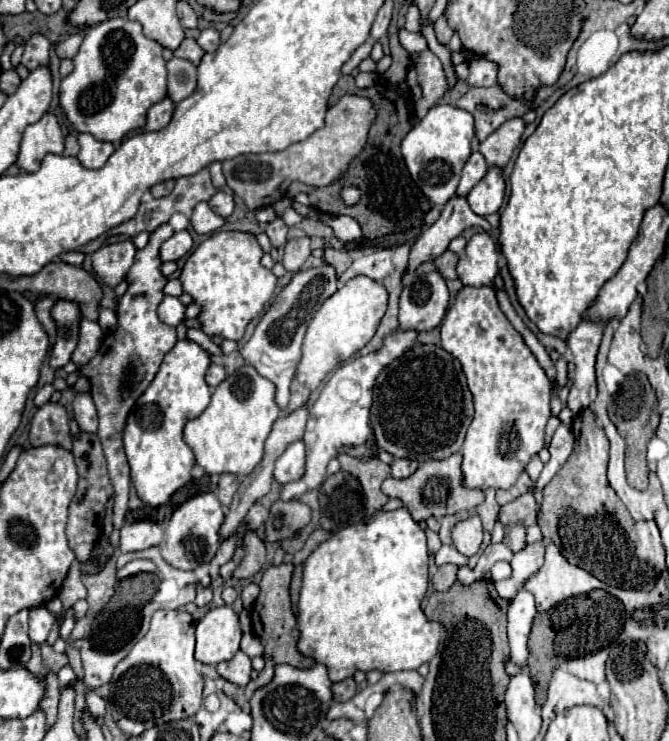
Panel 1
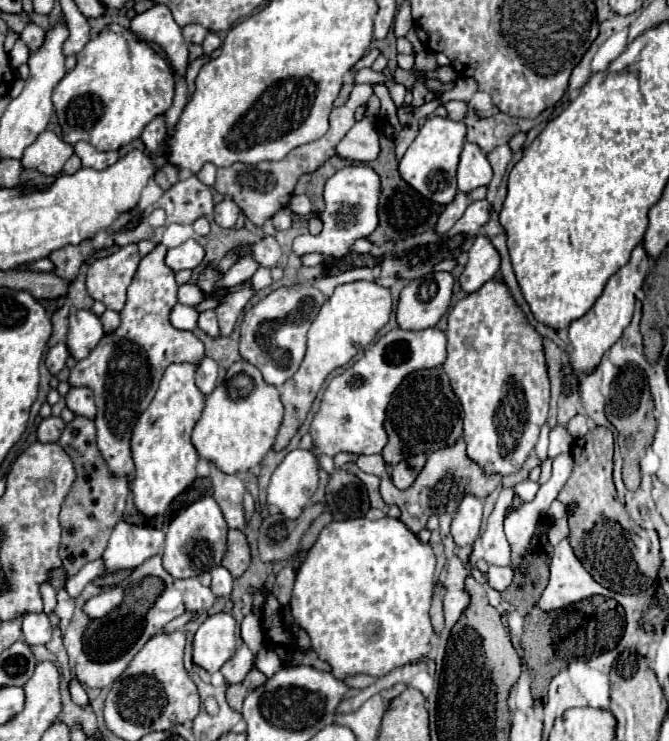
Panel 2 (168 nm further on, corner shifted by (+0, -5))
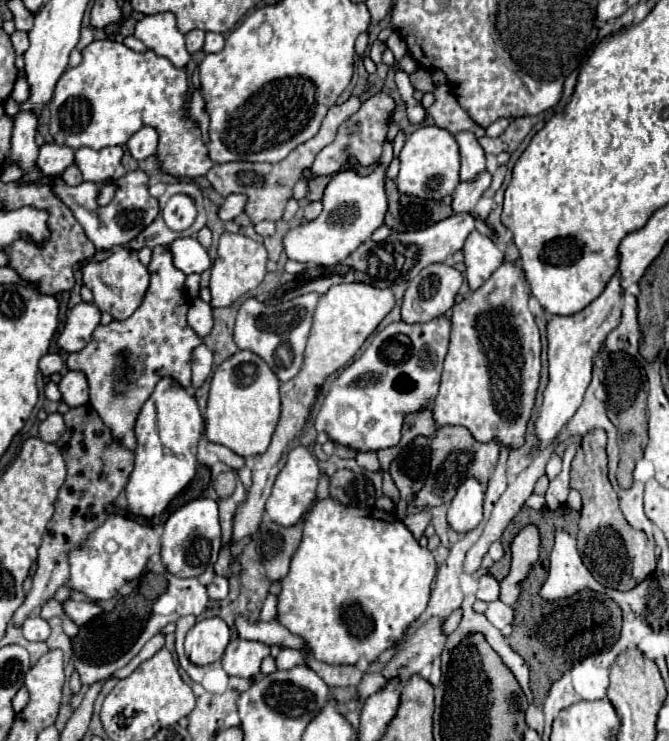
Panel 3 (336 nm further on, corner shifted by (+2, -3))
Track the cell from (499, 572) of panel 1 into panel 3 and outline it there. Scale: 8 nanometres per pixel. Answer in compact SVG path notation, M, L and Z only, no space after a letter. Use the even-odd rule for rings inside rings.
M481 576L479 578L479 592L477 600L483 602L493 602L499 598L499 582L493 576Z

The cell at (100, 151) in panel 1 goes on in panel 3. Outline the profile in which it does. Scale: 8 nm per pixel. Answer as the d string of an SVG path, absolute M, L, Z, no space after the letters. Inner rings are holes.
M109 146L101 150L79 148L75 150L75 166L81 170L83 180L105 182L113 178L121 166L123 150L121 146Z

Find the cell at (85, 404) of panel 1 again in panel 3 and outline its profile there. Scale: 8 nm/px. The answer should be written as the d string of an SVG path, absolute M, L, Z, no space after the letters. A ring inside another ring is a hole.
M67 370L59 382L59 390L63 394L63 402L71 408L83 406L89 402L87 392L87 378L79 370Z

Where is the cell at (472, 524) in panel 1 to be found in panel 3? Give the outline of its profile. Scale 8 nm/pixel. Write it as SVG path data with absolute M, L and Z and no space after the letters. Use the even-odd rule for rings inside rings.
M467 478L459 486L455 498L451 500L447 520L453 530L469 532L481 522L481 518L483 518L483 486L475 478Z

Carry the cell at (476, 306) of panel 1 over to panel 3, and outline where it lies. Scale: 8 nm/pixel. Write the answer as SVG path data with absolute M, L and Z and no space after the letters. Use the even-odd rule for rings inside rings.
M503 262L481 288L453 306L451 344L445 358L439 396L433 404L433 420L437 422L437 426L465 426L471 430L475 440L489 442L493 438L499 438L499 442L507 448L517 448L523 444L523 434L527 430L531 408L535 404L541 372L539 328L531 310L527 308L527 300L529 290L525 286L519 264Z

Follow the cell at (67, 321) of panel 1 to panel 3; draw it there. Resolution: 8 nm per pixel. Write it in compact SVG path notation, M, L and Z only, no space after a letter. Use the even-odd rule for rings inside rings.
M45 354L41 360L39 360L39 372L43 376L51 376L55 372L59 372L63 368L63 360L59 358L59 354Z

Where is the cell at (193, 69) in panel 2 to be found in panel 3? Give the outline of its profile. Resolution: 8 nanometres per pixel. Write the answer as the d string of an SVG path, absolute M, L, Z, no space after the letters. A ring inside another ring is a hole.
M195 90L193 96L191 96L189 116L199 122L201 132L203 132L203 140L205 140L205 144L207 144L207 142L209 142L209 134L207 134L207 128L209 128L209 114L207 114L207 110L205 110L205 100L201 98L201 94L199 94L197 90Z

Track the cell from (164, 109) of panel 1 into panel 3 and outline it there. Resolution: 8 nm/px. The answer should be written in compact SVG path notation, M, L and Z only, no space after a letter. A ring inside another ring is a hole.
M145 126L145 128L141 128L139 132L135 132L135 134L129 138L127 148L129 148L129 152L131 152L131 156L133 156L135 160L145 160L147 156L153 156L153 154L155 154L157 142L159 142L157 132L155 132L153 128Z

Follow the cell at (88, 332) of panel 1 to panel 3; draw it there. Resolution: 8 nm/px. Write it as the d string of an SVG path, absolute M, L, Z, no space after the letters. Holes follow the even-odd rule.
M81 302L69 310L65 328L57 340L57 346L65 352L79 352L89 340L93 330L97 328L101 312L95 304Z

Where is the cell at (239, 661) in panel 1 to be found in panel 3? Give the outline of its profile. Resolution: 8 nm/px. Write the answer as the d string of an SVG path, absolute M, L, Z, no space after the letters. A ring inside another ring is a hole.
M233 638L223 654L223 670L229 676L253 678L259 674L261 660L269 656L269 646L261 642Z

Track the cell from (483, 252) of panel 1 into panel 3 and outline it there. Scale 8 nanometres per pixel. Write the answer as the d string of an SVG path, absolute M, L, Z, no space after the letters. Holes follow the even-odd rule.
M473 230L463 246L465 254L465 266L467 266L467 282L471 290L477 290L501 264L503 264L503 252L495 246L495 242L479 232Z

